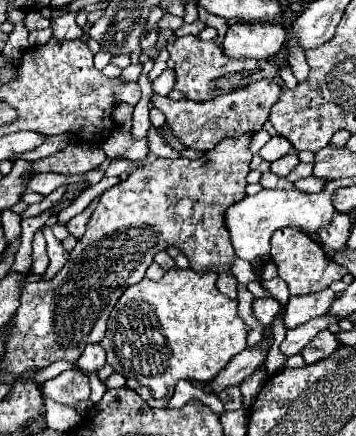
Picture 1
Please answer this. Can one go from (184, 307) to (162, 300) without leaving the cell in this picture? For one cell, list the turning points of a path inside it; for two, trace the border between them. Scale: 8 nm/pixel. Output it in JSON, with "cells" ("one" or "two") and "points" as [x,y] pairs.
{"cells":"one","points":[[163,303]]}

